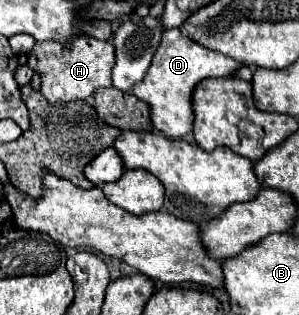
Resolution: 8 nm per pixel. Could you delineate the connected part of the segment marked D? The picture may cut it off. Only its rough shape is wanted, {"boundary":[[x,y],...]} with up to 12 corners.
{"boundary":[[162,34],[144,82],[152,124],[182,138],[194,124],[200,80],[234,76],[240,62]]}

